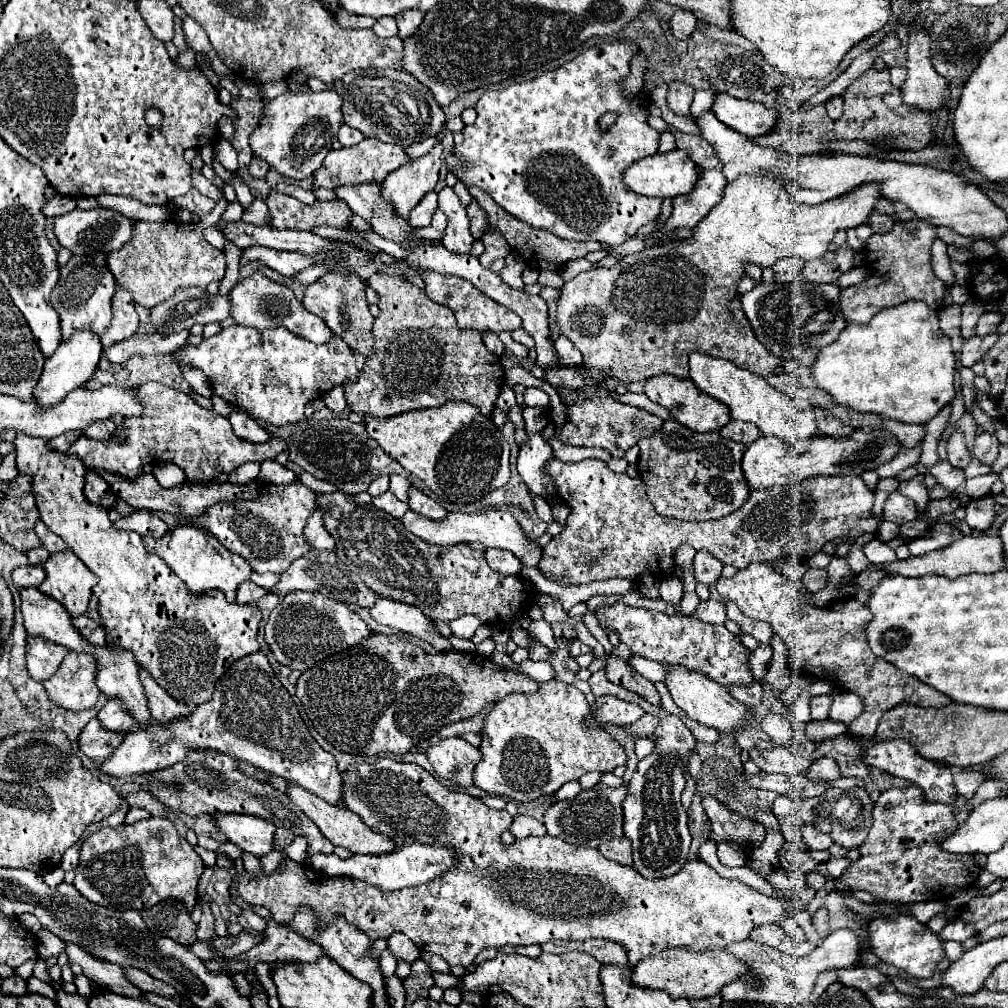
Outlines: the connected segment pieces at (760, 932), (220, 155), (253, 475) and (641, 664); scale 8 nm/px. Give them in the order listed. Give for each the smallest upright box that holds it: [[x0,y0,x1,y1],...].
[[751,924,793,954],[215,140,237,172],[229,462,259,484],[629,656,665,682]]

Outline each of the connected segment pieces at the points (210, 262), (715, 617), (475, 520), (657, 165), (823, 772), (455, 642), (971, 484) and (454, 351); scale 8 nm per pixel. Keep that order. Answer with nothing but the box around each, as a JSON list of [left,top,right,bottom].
[[107,200,227,306],[693,600,725,624],[401,510,541,566],[623,150,697,198],[805,758,839,782],[448,635,476,652],[965,474,997,498],[343,274,505,418]]

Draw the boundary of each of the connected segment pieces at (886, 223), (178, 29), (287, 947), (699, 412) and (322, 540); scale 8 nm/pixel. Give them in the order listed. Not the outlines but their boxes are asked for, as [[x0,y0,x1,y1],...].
[[869,214,893,232],[172,17,187,53],[205,920,327,976],[645,374,731,432],[303,510,335,550]]

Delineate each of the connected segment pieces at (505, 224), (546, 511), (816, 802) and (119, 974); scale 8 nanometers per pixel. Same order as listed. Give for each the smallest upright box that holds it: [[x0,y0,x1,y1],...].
[[470,188,603,272],[533,496,553,524],[799,788,873,848],[65,944,143,998]]

